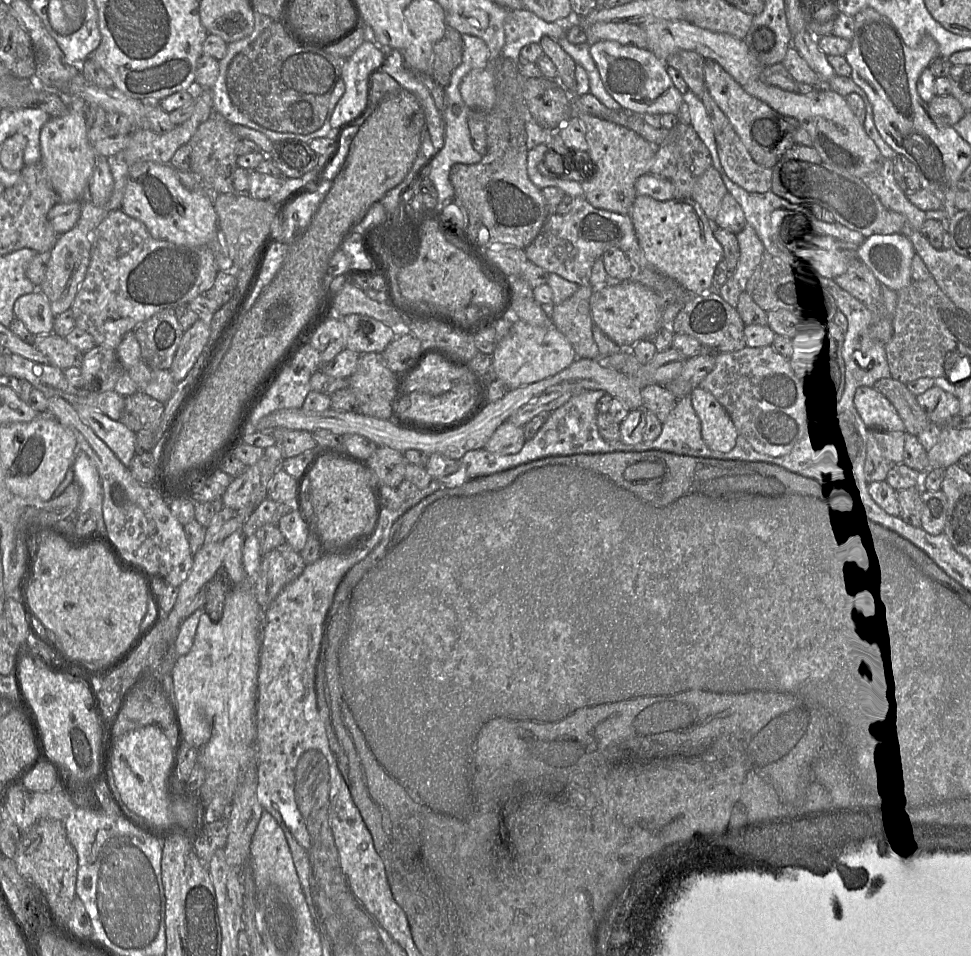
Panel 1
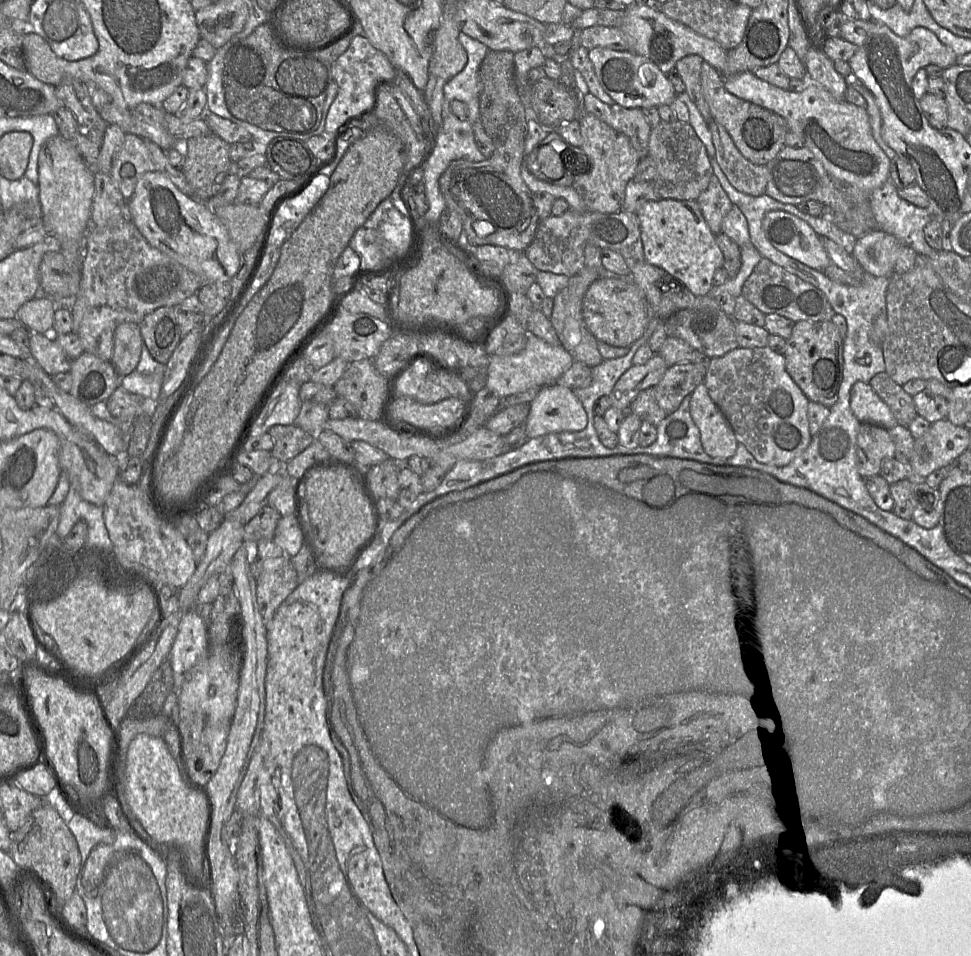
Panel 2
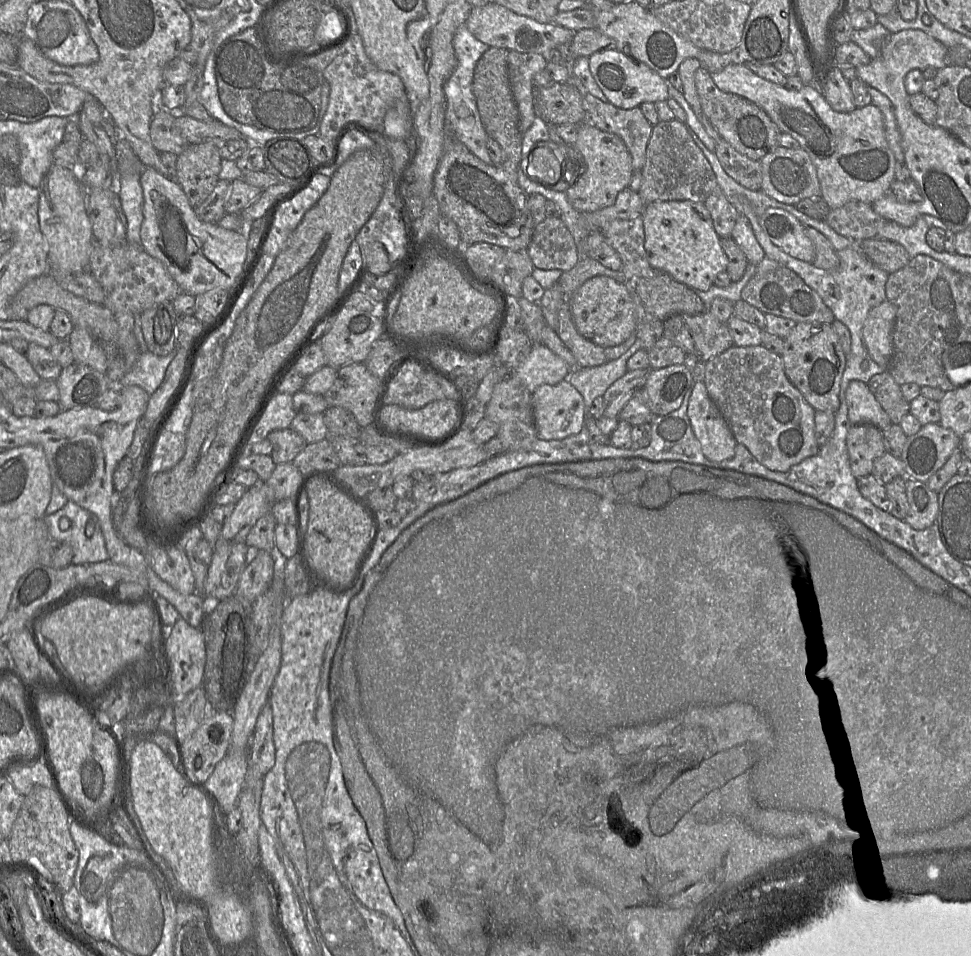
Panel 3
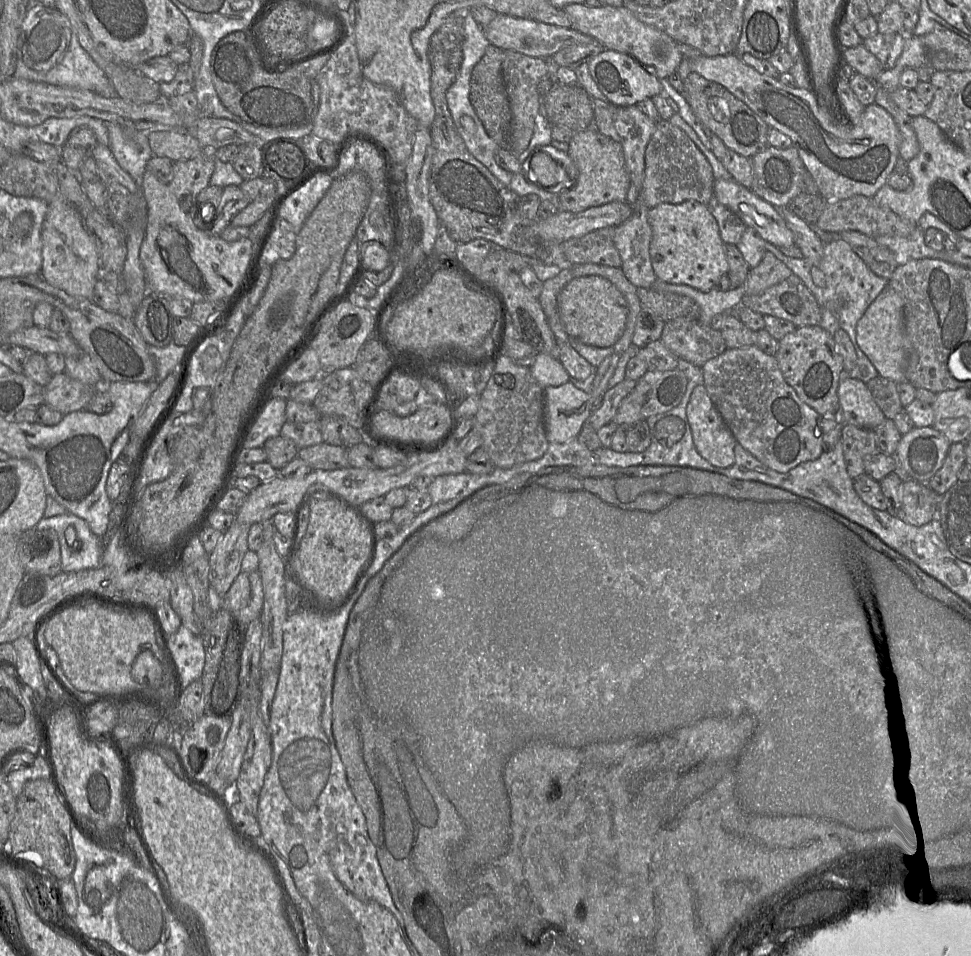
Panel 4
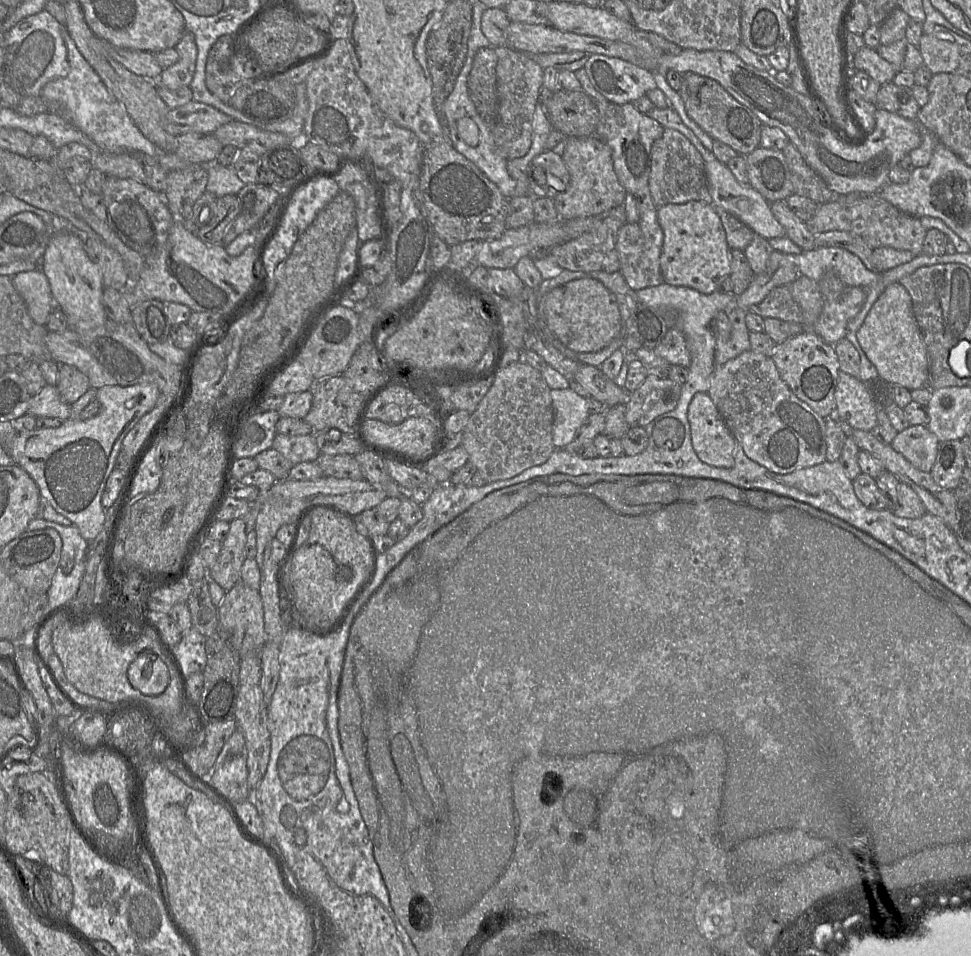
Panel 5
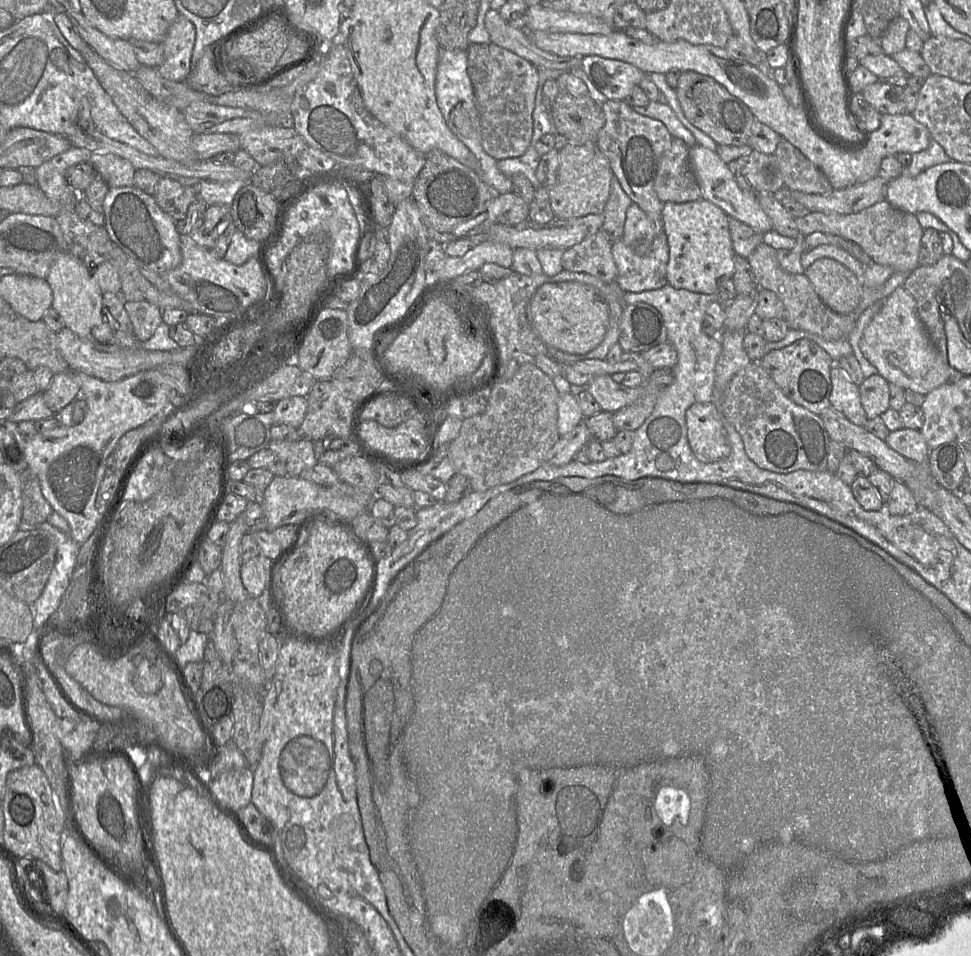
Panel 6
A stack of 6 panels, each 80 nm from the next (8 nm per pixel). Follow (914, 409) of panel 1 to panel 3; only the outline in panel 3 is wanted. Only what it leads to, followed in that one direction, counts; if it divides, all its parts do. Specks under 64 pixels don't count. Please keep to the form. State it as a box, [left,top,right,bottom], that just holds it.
[867,371,910,425]

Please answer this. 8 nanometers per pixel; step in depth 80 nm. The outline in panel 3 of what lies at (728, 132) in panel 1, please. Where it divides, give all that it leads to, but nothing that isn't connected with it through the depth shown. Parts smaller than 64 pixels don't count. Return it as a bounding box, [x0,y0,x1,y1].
[715,138,762,190]

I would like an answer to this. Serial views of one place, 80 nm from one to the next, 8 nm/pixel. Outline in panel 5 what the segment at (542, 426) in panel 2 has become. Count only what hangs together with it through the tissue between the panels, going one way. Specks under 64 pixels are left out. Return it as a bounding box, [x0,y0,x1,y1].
[551,387,591,448]

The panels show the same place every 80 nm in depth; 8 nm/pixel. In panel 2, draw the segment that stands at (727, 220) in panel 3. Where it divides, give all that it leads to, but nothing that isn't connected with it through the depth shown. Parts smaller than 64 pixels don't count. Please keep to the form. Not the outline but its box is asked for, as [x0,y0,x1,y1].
[696,175,733,232]

